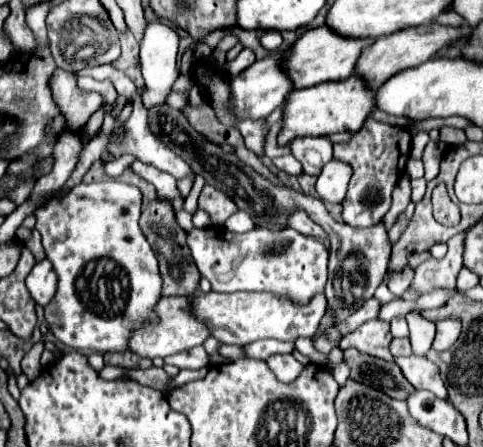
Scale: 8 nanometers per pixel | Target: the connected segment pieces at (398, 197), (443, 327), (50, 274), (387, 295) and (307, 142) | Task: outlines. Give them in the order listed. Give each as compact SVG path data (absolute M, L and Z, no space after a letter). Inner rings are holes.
M409 175L402 176L395 186L392 193L392 203L388 210L388 214L384 216L386 228L390 228L394 224L394 220L406 209L411 201L411 178Z
M436 322L436 338L432 348L434 350L448 350L452 342L456 342L456 336L460 336L460 324L438 324Z
M50 260L34 264L32 272L26 278L26 288L40 306L46 306L52 300L52 296L56 294L56 272Z
M383 282L376 289L374 297L377 298L381 304L386 304L386 302L392 302L392 300L404 300L404 298L406 298L406 292L402 295L401 298L398 298L389 291L386 282Z
M304 138L292 140L290 150L294 158L302 164L304 172L310 176L318 176L322 166L332 160L332 142L328 138Z

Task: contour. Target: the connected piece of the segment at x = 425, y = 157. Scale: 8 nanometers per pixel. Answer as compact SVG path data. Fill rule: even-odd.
M430 140L422 152L422 162L424 162L424 168L426 168L426 180L432 180L438 172L440 172L440 162L442 162L442 154L440 150L436 148L436 142Z

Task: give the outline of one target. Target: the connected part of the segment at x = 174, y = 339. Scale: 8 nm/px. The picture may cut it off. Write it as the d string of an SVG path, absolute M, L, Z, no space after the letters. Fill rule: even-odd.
M188 296L160 298L160 302L154 306L154 312L158 314L158 322L146 320L142 324L142 328L138 328L134 334L130 334L130 340L128 340L128 350L140 358L156 358L156 356L164 358L164 356L200 346L208 338L208 330L204 328L204 324L200 324L200 320L190 316L190 298Z

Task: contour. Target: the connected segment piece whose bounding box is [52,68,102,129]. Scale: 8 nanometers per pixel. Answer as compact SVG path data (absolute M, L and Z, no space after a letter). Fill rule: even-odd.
M60 68L56 70L56 76L52 76L52 94L56 96L64 118L70 122L69 128L76 129L85 125L90 116L98 110L96 102L102 104L100 94L80 90L76 84L76 76Z

